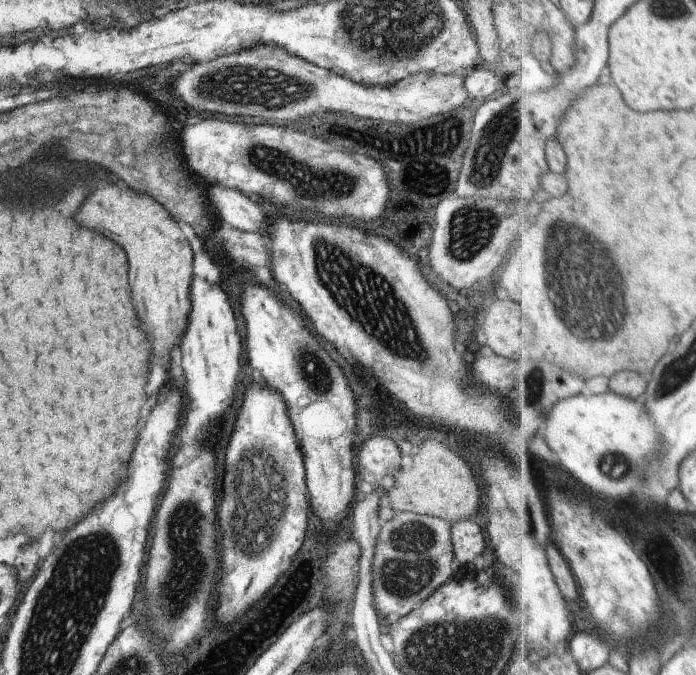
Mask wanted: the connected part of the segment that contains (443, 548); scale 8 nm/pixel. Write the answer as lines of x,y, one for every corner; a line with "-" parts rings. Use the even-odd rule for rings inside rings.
398,511
388,521
380,524
376,536
374,555
371,563
372,591
375,608
379,617
390,619
388,614
403,616
417,608
437,587
449,580
456,567
450,541
450,523
439,517
417,515
409,511

